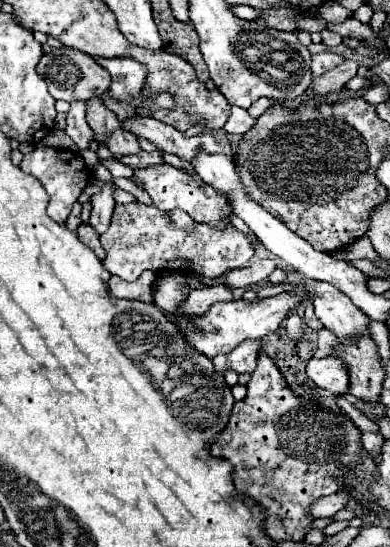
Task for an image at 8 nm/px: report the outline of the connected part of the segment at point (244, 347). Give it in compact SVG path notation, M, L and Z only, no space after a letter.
M244 341L240 343L234 351L226 353L226 355L216 355L212 359L214 371L218 375L224 375L228 369L240 373L250 373L256 367L256 355L260 351L262 343L260 341Z

